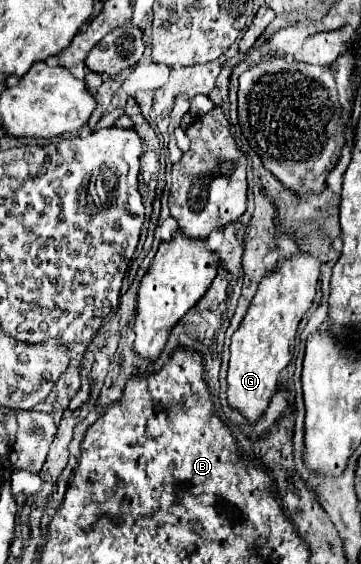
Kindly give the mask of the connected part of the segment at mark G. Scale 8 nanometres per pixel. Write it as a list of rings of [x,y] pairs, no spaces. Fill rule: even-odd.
[[[296,254],[276,270],[264,276],[260,288],[230,344],[230,366],[228,366],[228,406],[238,410],[248,424],[254,424],[264,416],[270,398],[276,392],[280,372],[290,364],[296,330],[316,294],[316,282],[320,276],[320,260],[310,254]]]

